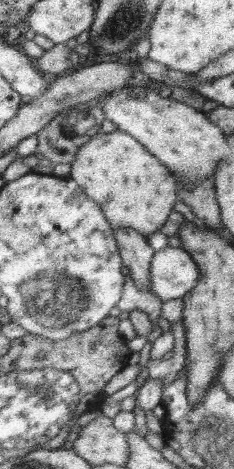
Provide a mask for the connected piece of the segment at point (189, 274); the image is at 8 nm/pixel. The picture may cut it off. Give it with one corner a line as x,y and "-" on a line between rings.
181,247
153,252
150,263
150,293
161,302
180,299
200,280
196,263

